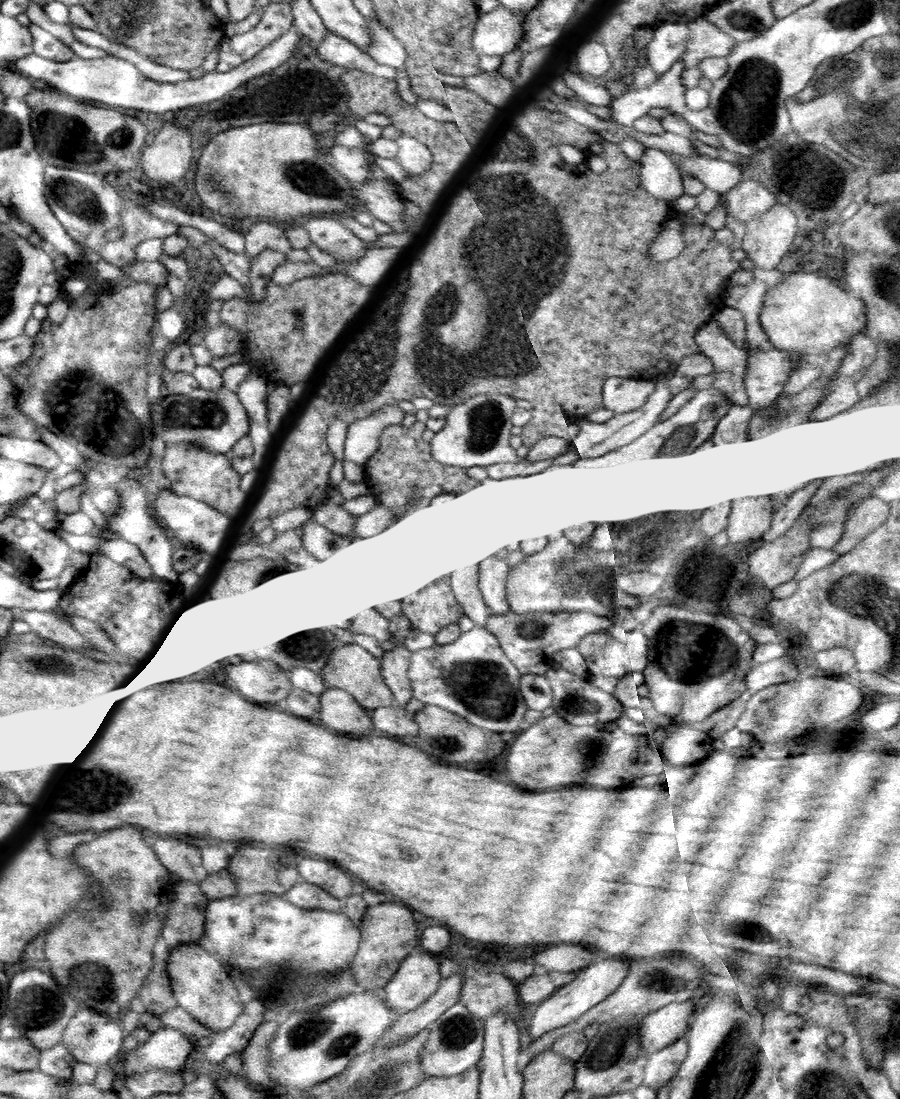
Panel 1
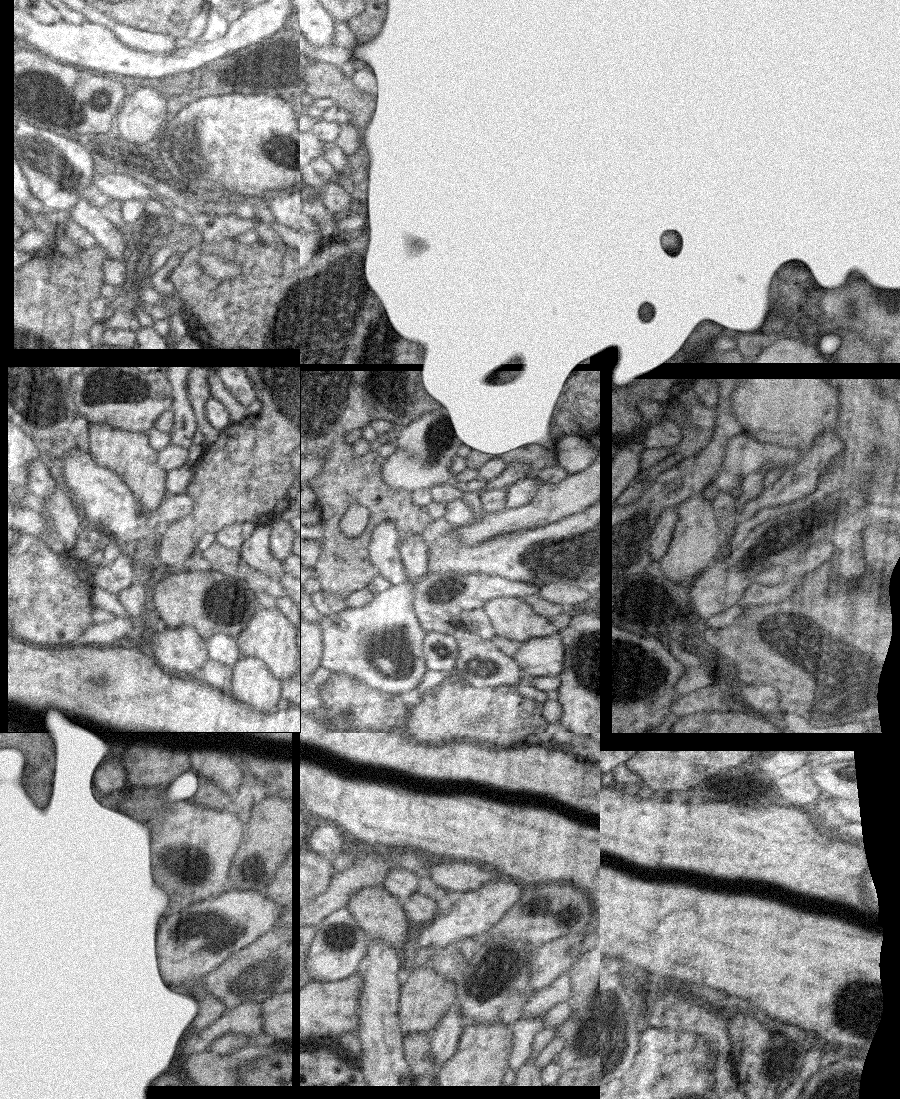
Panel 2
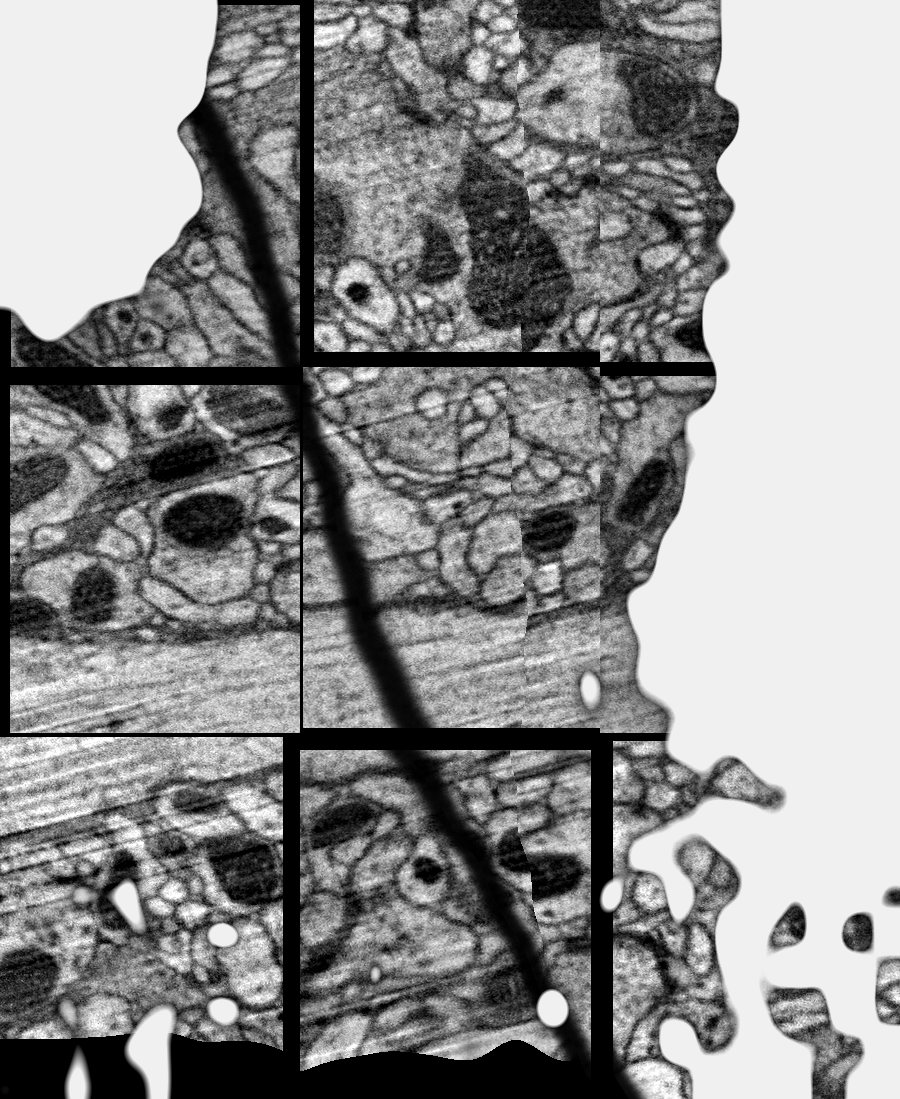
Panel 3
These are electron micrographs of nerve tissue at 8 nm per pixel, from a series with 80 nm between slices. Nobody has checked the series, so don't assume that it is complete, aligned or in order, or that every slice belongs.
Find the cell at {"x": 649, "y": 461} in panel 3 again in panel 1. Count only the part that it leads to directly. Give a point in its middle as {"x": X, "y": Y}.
{"x": 209, "y": 477}

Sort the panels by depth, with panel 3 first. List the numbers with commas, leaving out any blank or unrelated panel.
3, 2, 1

